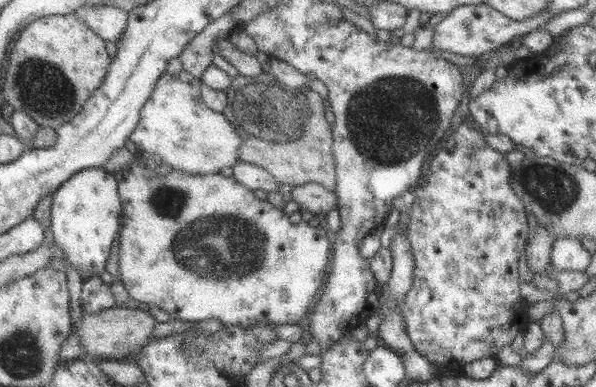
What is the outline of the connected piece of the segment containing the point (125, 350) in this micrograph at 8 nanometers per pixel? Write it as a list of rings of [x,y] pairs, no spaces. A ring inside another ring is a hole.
[[[117,305],[100,314],[84,314],[78,325],[75,325],[75,333],[81,336],[83,345],[90,355],[98,355],[103,359],[125,360],[131,352],[136,352],[152,339],[155,327],[157,327],[157,319],[143,306],[131,309]]]

